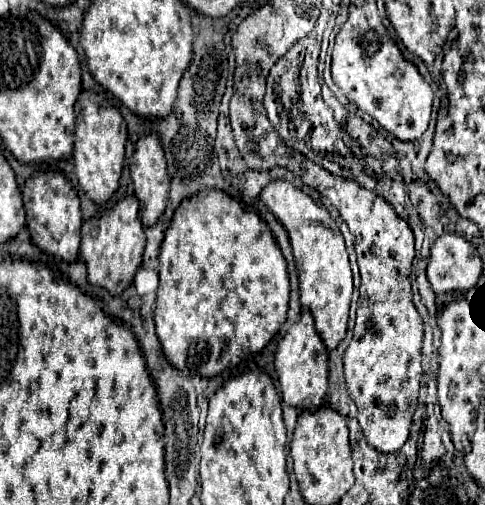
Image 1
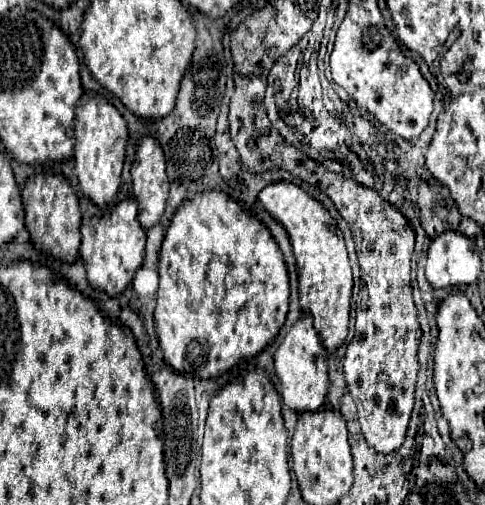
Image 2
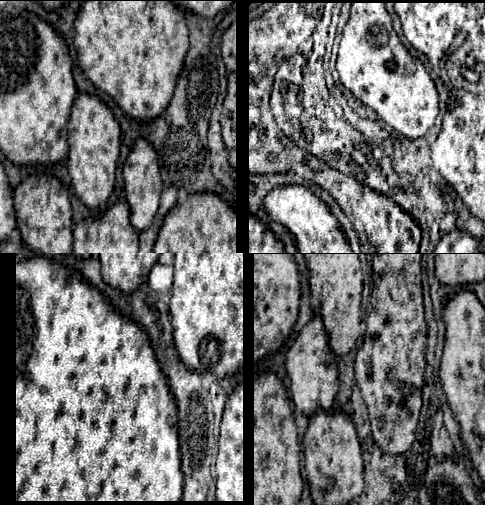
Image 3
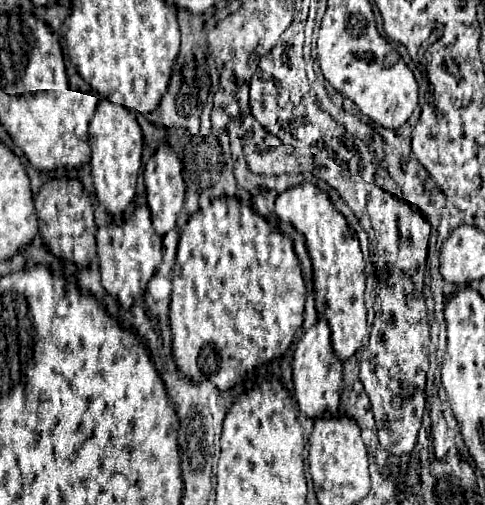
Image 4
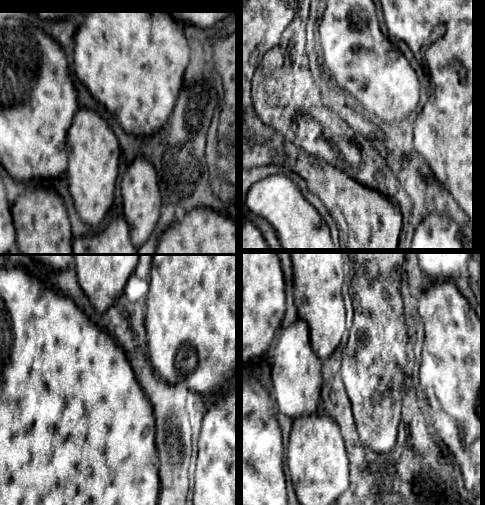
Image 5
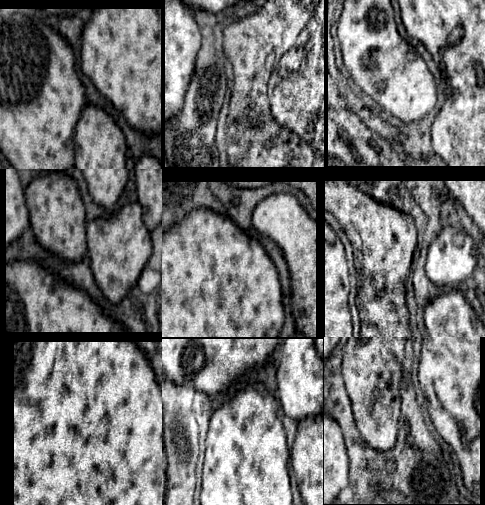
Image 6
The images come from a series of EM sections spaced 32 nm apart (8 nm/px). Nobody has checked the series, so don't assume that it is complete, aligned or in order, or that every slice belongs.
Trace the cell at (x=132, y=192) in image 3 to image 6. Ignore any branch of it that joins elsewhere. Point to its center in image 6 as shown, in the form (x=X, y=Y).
(x=153, y=169)

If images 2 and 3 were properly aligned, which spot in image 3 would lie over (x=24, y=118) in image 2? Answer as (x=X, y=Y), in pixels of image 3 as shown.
(x=17, y=118)

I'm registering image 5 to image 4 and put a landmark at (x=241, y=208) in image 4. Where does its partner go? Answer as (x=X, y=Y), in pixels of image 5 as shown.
(x=218, y=218)

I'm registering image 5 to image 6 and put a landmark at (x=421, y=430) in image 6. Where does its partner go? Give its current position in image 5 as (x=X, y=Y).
(x=421, y=433)

